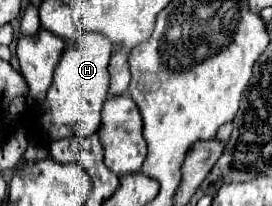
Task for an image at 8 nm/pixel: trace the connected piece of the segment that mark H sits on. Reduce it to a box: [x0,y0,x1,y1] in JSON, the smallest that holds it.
[39,34,111,140]

